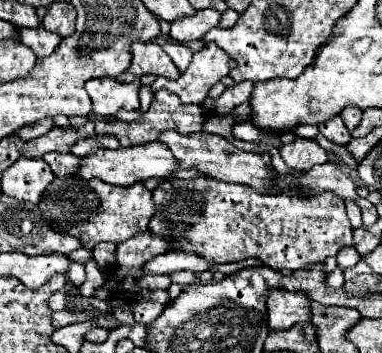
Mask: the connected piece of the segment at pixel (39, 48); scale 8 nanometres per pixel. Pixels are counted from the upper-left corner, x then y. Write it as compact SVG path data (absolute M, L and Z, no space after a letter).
M41 25L35 29L19 29L19 39L21 43L25 43L27 47L31 47L35 51L37 57L47 57L57 49L57 43L63 41L63 37L43 29Z

